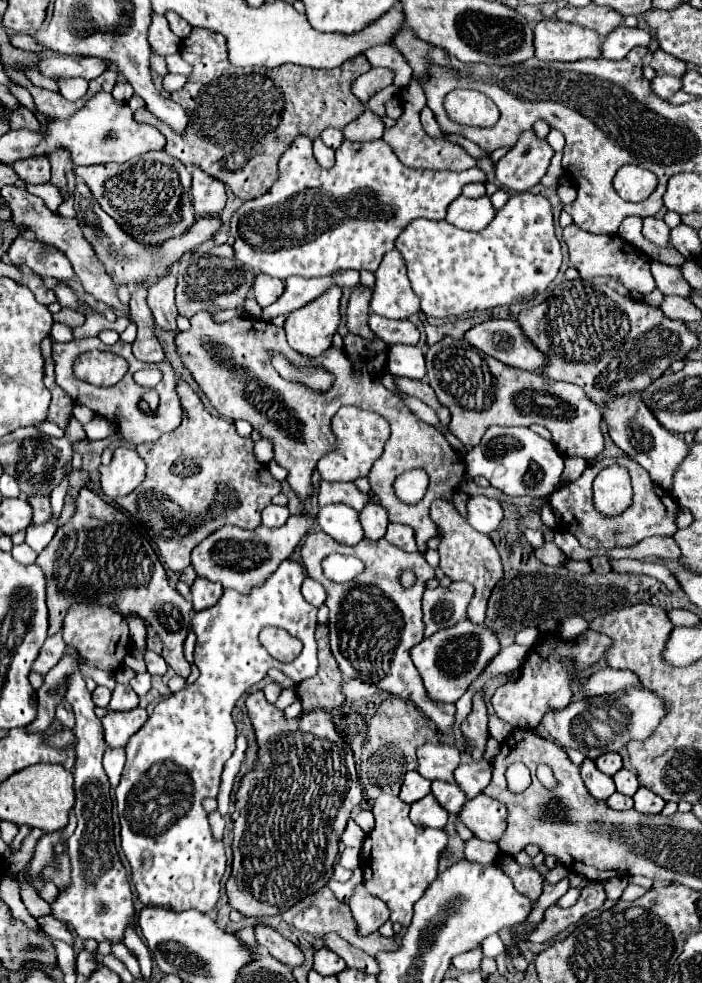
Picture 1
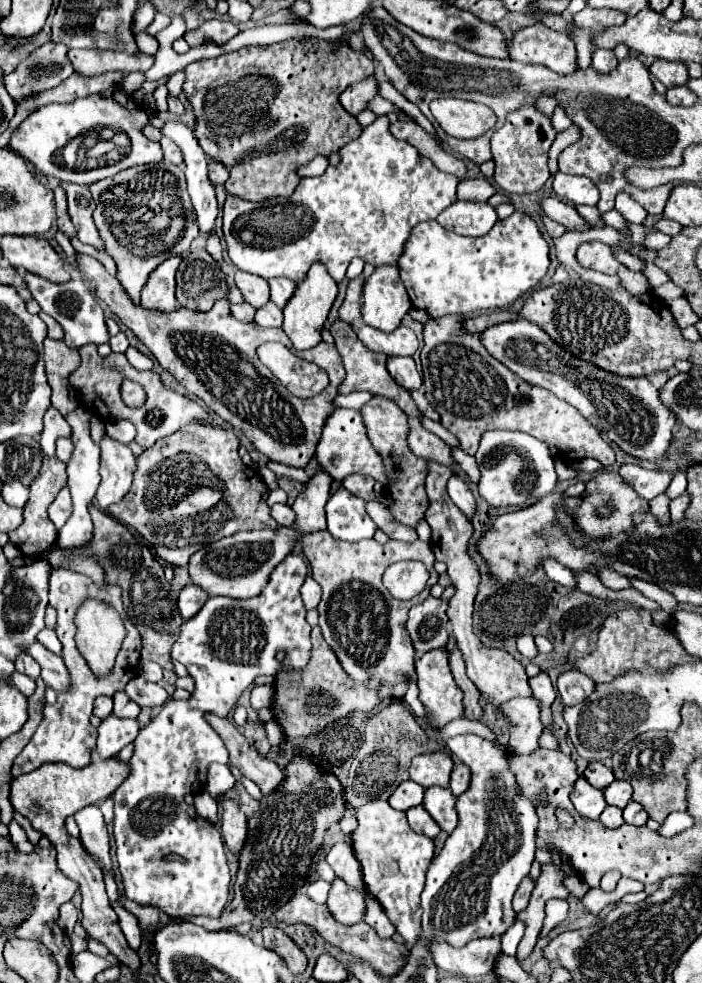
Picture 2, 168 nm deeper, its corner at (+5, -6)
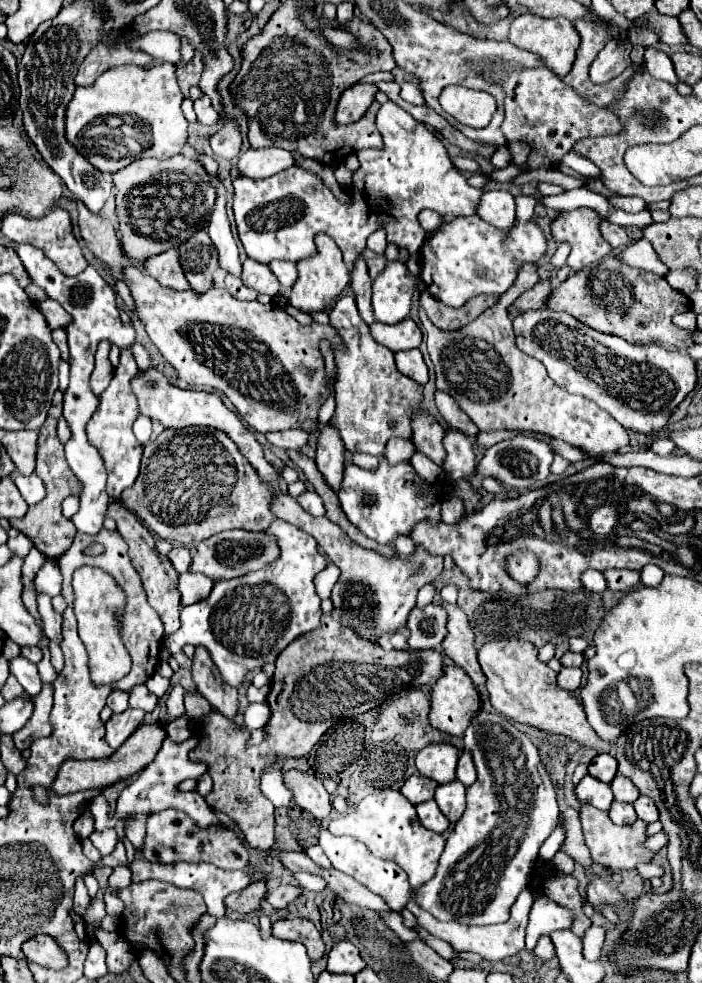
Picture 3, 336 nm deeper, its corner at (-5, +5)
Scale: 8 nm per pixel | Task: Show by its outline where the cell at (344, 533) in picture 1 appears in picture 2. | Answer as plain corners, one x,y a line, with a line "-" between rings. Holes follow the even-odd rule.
339,487
335,495
331,495
325,511
327,511
327,531
335,539
343,541
361,541
371,539
377,531
377,525
365,511
367,501
349,493
345,487

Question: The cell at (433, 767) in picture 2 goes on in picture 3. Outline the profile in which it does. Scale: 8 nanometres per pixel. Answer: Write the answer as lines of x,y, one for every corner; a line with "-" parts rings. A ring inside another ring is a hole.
449,742
429,744
417,754
419,774
435,780
437,784
451,782
455,778
455,768
459,760
459,750

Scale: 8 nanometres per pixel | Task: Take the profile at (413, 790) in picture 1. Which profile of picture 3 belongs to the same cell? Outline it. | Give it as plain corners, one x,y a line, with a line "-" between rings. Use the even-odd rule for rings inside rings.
413,774
411,778
405,780
403,788
401,788
401,794
411,802
411,804
421,804
425,800
431,800
433,798
433,792
435,792
437,784
421,774

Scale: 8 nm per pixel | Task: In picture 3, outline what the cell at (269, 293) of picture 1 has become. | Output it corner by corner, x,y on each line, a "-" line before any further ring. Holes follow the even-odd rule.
247,258
243,262
243,284
247,288
253,288
257,290
259,294
269,294
269,296
275,296
279,294
279,284
277,284
277,278
273,276
273,272
269,270
269,266
257,262
257,260
251,260

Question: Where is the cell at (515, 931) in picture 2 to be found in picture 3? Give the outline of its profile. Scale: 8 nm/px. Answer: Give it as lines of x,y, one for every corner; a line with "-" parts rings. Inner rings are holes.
541,896
533,902
529,912
529,924
527,924
527,950
533,950
541,934
551,934
559,928
571,928
573,914
547,896

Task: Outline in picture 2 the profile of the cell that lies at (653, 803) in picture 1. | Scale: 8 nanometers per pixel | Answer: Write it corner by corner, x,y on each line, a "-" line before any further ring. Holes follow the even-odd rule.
631,801
631,803
623,809
623,819
625,819
625,823
629,823
629,825
641,827
641,825
647,823
649,817
647,817
647,811
645,811
643,807
639,807
639,803

